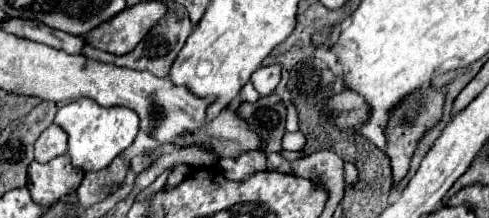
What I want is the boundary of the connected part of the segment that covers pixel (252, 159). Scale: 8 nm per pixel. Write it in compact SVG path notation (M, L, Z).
M250 150L236 158L222 158L218 166L226 178L244 180L244 176L250 176L256 170L266 170L266 154L260 150Z

